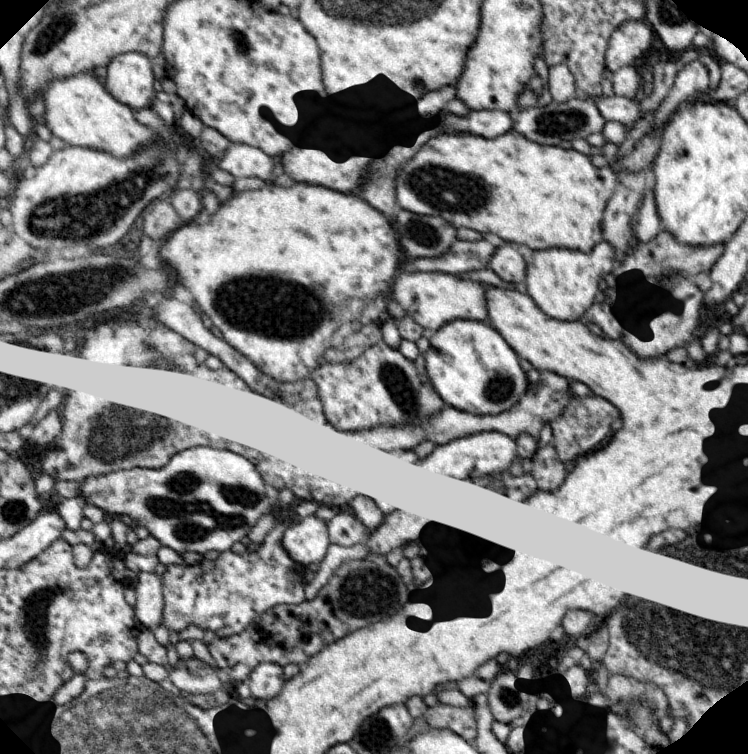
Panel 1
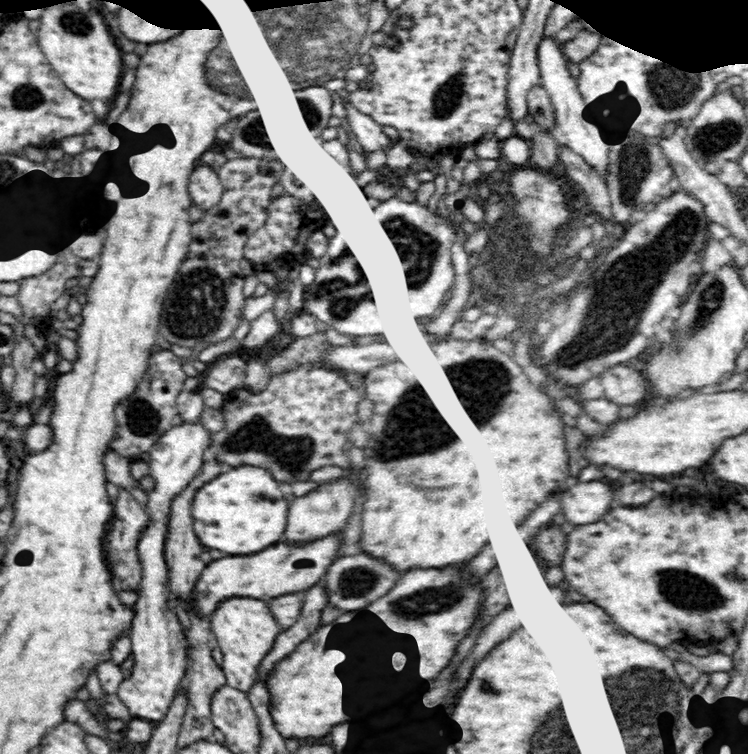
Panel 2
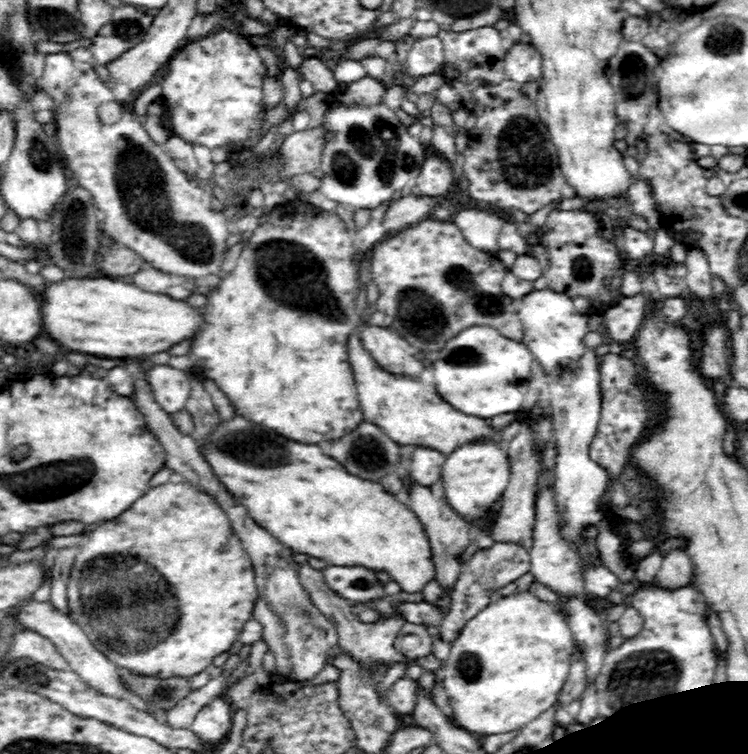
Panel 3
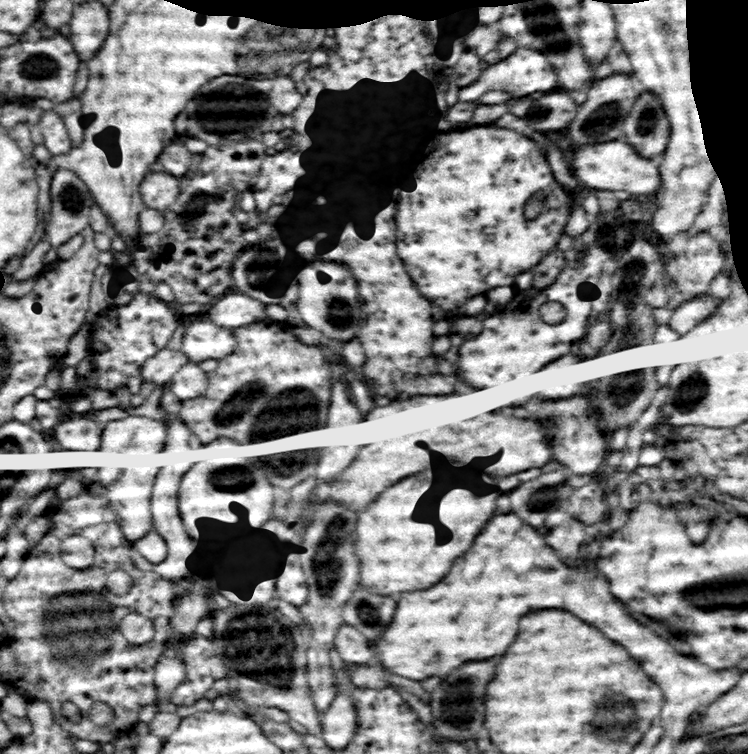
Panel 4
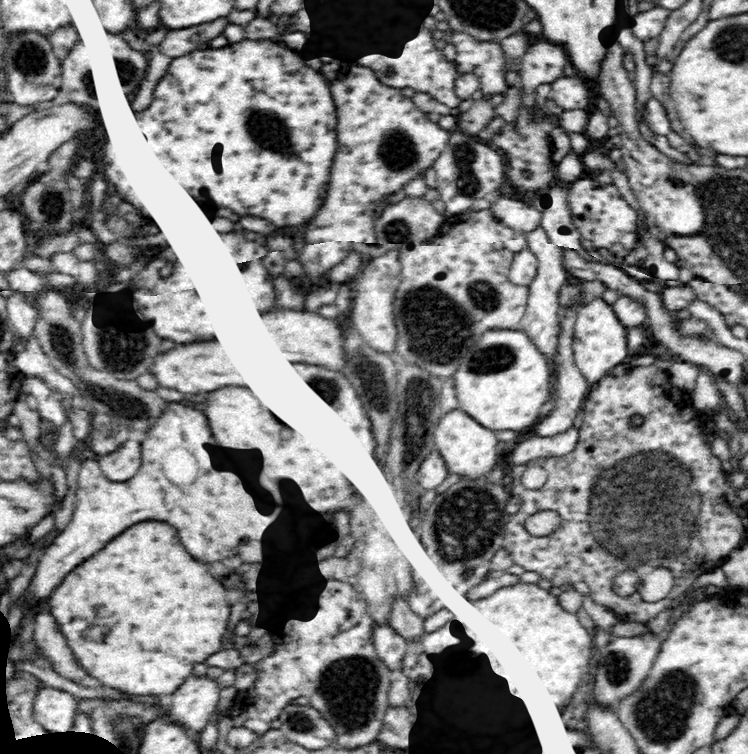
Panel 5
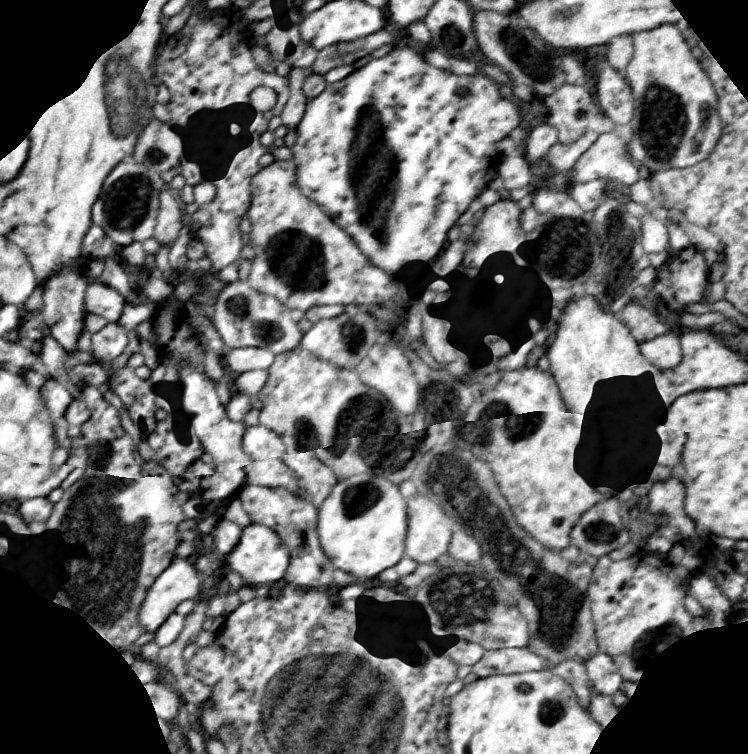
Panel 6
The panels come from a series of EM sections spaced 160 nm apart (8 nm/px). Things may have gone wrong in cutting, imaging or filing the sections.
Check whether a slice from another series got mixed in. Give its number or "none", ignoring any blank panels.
none

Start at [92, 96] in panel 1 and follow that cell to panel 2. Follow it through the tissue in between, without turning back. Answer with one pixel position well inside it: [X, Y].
[682, 435]

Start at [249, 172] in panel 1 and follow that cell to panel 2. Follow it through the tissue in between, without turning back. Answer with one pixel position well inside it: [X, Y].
[586, 503]

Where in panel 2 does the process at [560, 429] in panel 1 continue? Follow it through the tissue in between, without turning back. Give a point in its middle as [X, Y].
[131, 518]

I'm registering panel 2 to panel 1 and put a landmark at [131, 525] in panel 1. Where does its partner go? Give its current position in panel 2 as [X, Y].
[443, 180]

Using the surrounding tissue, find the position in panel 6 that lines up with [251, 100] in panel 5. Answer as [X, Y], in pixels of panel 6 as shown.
[364, 130]

